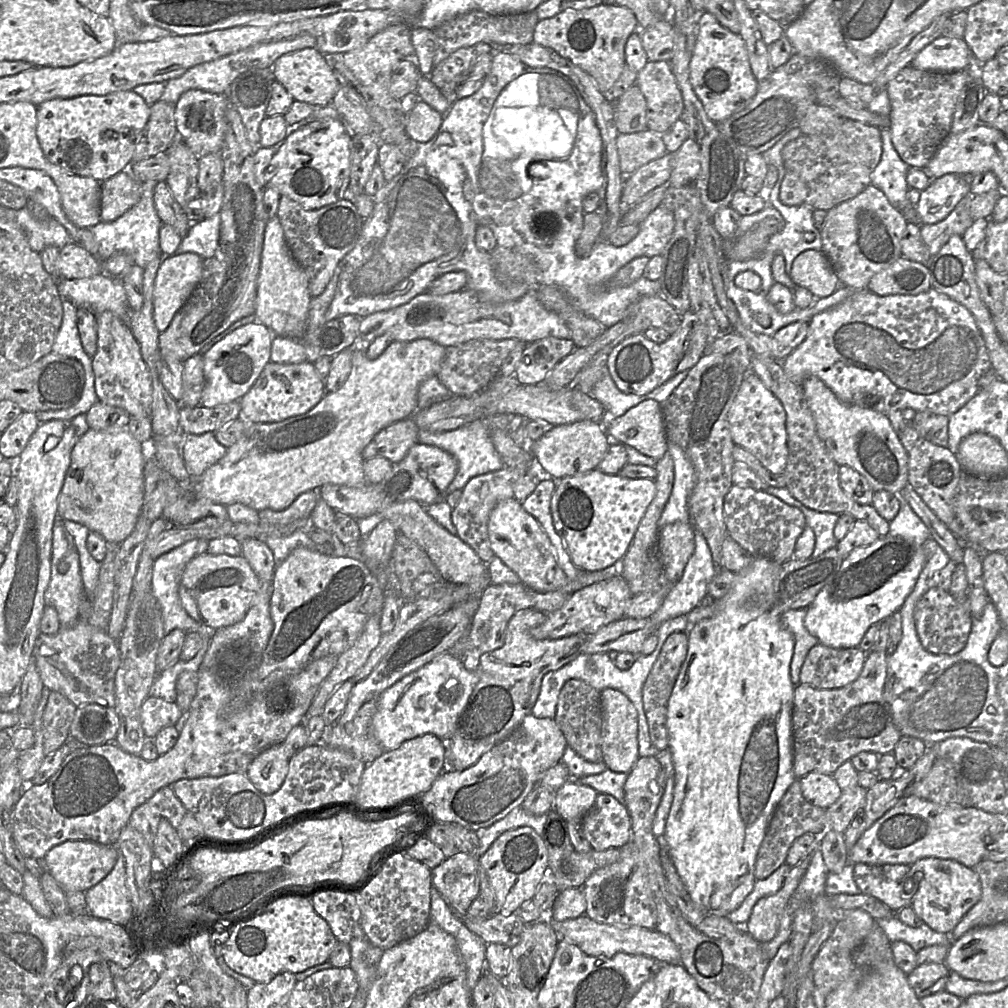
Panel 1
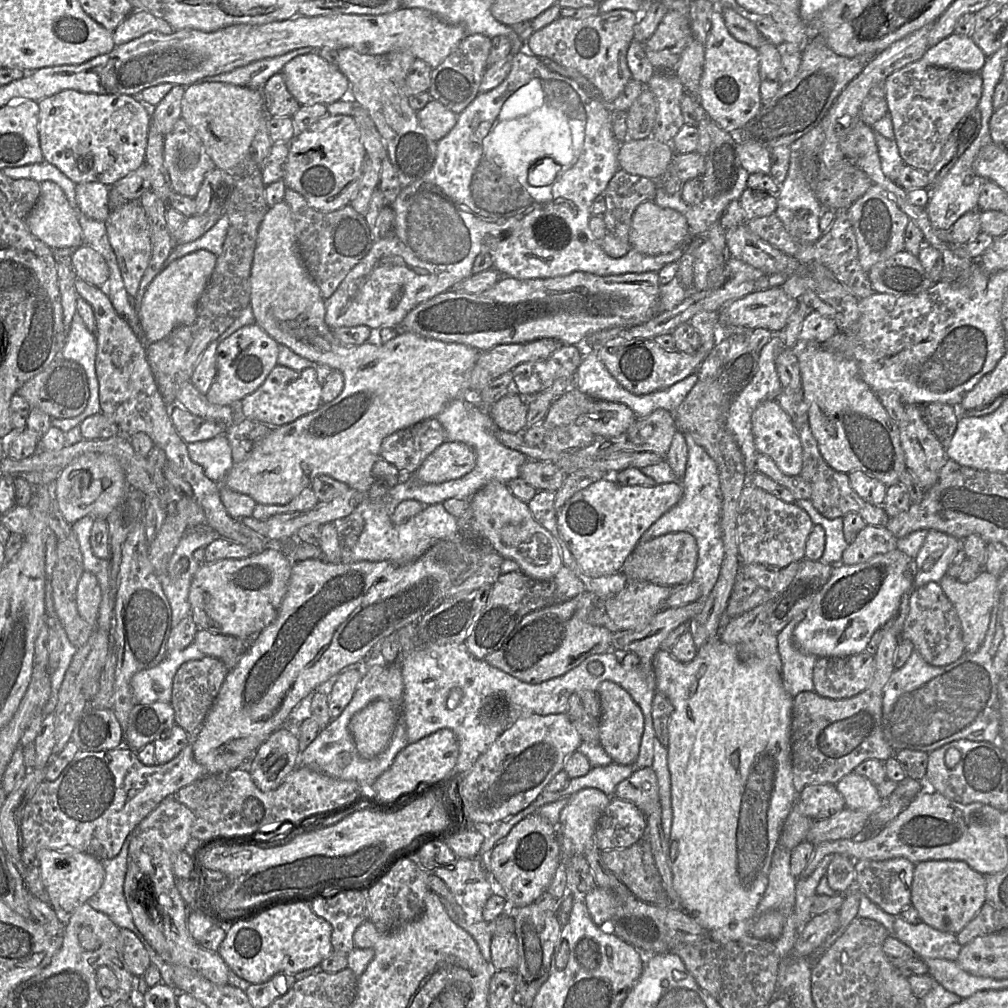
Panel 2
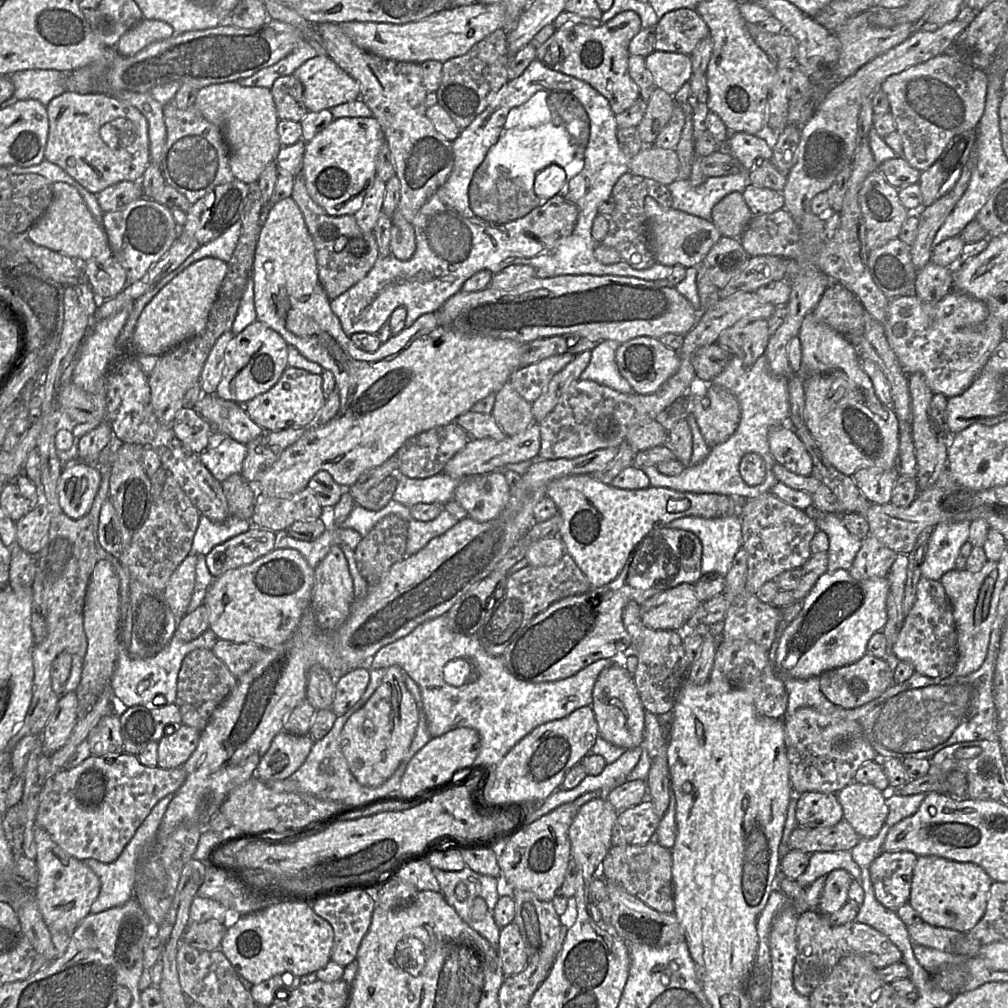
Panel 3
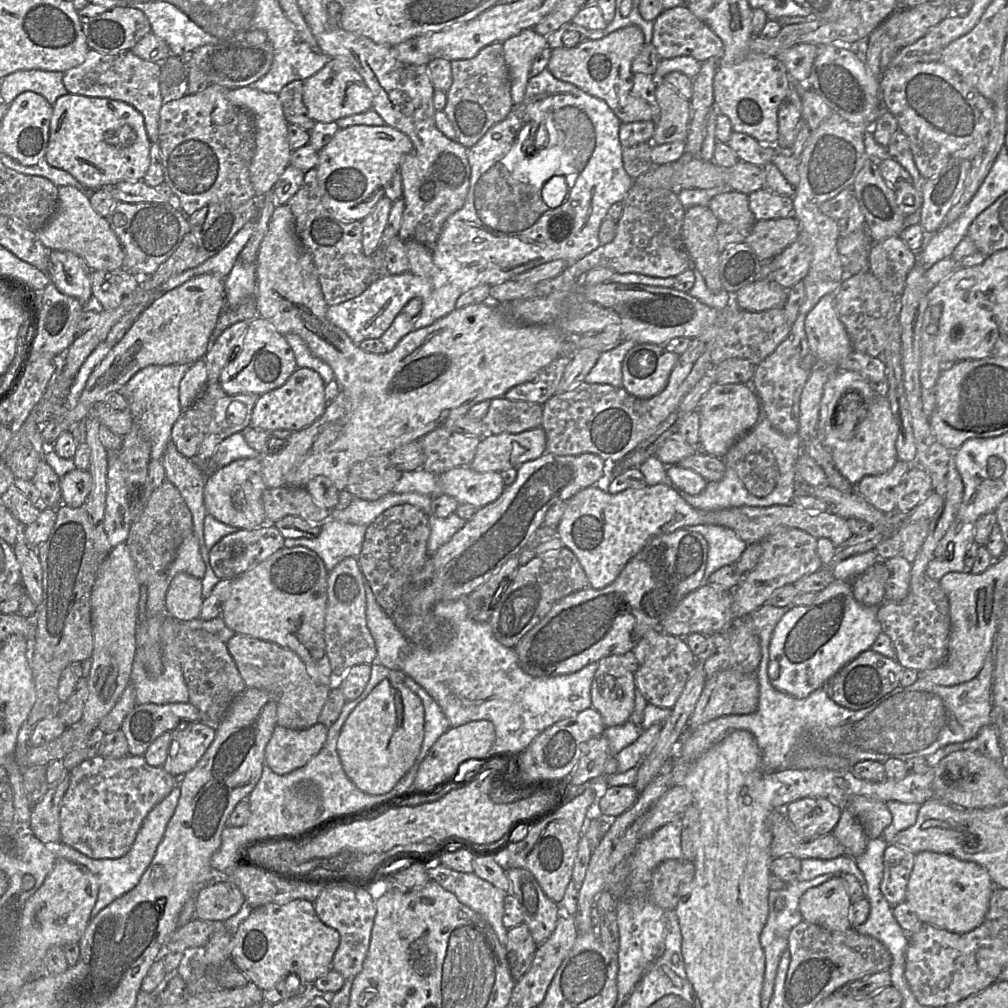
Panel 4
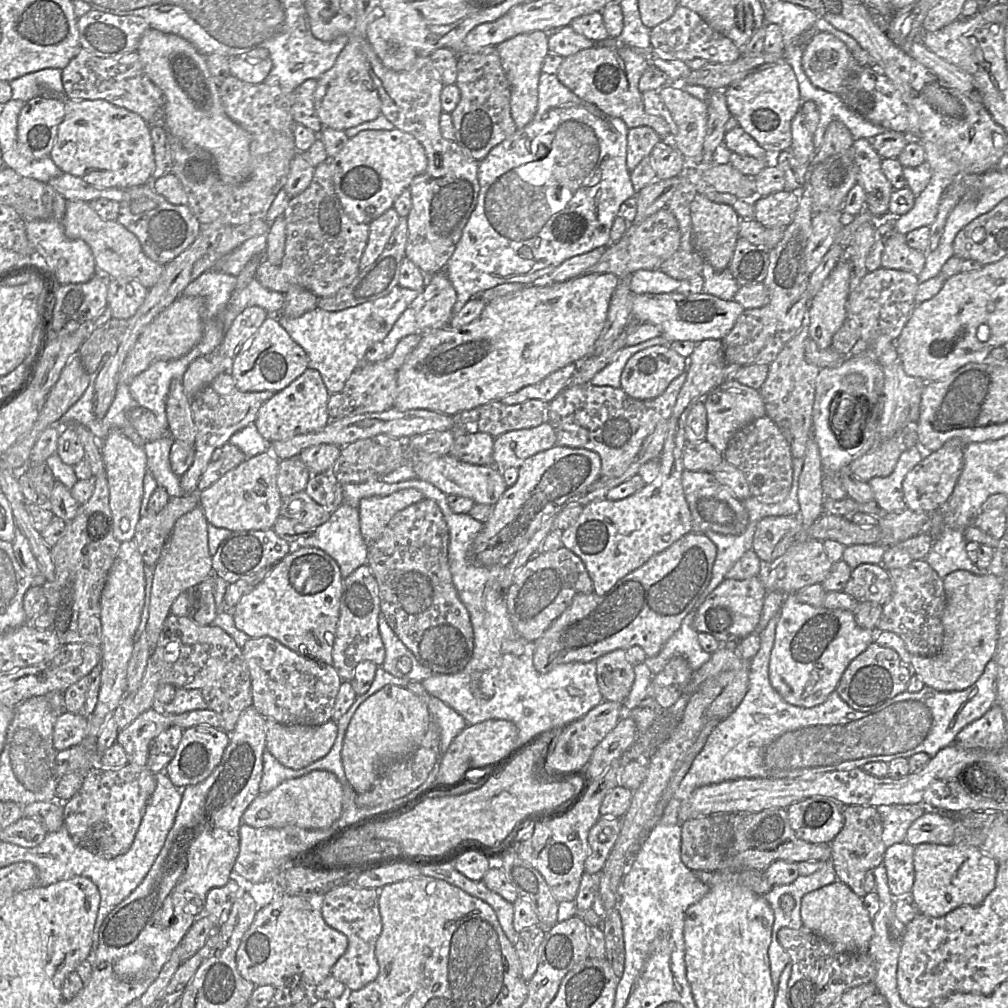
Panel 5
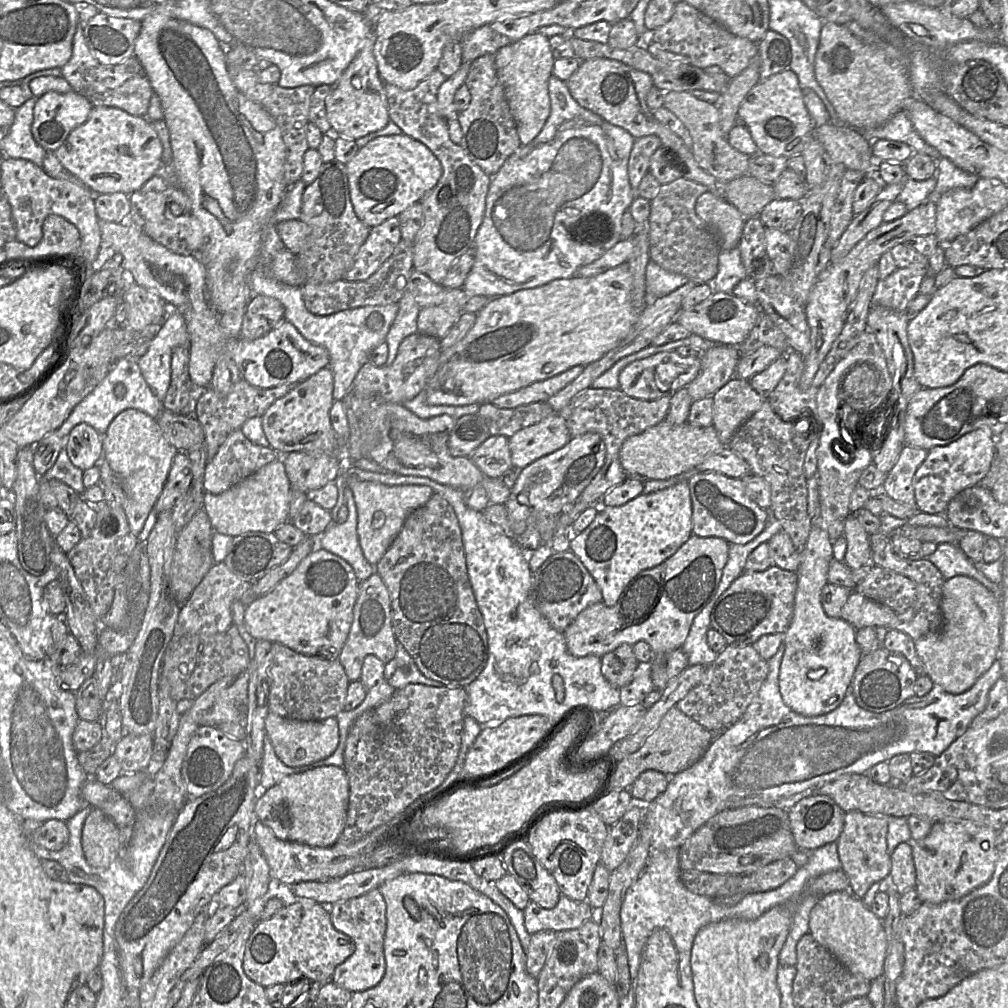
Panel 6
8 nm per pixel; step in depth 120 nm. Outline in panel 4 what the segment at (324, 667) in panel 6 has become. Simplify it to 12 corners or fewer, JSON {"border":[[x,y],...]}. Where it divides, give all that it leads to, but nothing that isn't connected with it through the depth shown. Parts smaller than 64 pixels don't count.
{"border":[[235,634],[226,644],[246,689],[276,702],[277,725],[319,722],[330,687],[296,653]]}

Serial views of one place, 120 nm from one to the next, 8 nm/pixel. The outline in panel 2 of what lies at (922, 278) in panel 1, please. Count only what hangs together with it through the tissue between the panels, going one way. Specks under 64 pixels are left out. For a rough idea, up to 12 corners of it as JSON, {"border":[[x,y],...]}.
{"border":[[906,250],[873,265],[874,292],[917,294],[932,285]]}

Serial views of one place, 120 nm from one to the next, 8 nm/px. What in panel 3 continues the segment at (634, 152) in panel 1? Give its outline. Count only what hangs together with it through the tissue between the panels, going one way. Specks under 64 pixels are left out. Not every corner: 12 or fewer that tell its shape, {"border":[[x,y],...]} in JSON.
{"border":[[644,146],[629,172],[666,186],[678,180],[672,149]]}

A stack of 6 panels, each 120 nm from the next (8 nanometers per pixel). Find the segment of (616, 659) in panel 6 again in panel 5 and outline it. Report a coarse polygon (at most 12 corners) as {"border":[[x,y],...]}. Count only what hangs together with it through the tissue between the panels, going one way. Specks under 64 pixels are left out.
{"border":[[626,650],[598,658],[604,701],[623,703],[635,679]]}

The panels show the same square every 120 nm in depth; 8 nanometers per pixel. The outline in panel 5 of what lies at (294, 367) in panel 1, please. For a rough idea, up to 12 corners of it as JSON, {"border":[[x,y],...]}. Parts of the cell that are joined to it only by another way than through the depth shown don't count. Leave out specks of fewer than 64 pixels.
{"border":[[308,368],[258,410],[270,444],[323,429],[328,392]]}

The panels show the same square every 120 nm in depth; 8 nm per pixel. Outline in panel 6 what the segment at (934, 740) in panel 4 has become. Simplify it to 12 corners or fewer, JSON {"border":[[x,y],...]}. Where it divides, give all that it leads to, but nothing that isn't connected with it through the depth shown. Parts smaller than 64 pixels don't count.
{"border":[[783,643],[742,717],[644,805],[651,849],[895,755],[938,757],[984,711],[934,685],[874,713],[787,707]]}

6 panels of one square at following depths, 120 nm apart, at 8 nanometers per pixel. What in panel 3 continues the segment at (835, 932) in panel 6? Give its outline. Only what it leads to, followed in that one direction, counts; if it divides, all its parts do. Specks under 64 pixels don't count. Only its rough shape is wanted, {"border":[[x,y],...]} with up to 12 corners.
{"border":[[830,872],[816,910],[827,916],[849,900],[853,878]]}

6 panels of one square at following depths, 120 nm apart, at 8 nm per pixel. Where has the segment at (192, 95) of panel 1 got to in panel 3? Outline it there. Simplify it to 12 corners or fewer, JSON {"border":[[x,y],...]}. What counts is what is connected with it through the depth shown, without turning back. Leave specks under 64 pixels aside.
{"border":[[269,88],[197,90],[234,177],[258,182],[283,146]]}

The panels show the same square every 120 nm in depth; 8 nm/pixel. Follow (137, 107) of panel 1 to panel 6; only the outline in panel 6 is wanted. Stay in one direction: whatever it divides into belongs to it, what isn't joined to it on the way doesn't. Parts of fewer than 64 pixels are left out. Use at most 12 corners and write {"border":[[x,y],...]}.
{"border":[[93,106],[54,153],[93,194],[162,166],[146,117]]}

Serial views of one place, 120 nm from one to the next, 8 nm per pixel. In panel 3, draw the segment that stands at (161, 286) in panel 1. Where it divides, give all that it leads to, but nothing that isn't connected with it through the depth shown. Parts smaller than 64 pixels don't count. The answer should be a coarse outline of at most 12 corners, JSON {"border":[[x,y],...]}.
{"border":[[202,258],[145,306],[133,353],[200,334],[227,273]]}

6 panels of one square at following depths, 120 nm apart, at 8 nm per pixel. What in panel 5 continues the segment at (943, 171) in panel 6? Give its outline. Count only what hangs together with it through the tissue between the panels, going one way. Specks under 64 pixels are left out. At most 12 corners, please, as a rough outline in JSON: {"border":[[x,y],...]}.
{"border":[[933,172],[906,214],[895,217],[904,236],[934,222],[943,191],[960,175]]}

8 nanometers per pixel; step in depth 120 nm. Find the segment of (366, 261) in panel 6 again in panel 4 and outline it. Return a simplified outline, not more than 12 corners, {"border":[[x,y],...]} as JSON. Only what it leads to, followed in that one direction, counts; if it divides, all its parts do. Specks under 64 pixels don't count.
{"border":[[381,197],[361,220],[363,250],[368,256],[379,246],[392,202]]}

